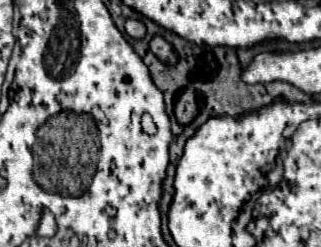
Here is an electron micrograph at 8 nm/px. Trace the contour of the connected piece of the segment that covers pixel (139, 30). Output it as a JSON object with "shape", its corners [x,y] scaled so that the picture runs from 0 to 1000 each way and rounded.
{"shape":[[[402,73],[402,81],[389,89],[389,121],[396,121],[396,138],[414,146],[414,154],[445,154],[445,146],[452,146],[452,97],[445,97],[439,81],[421,81],[421,73]]]}

